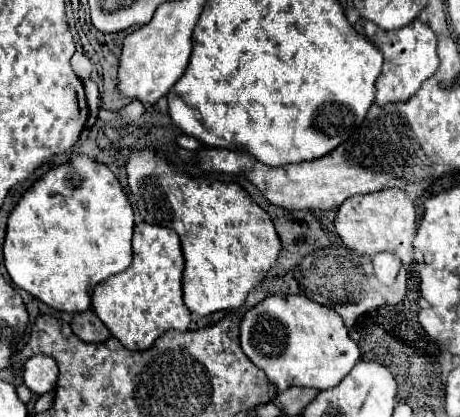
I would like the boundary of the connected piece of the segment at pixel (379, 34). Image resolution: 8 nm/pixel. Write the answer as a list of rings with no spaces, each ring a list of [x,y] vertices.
[[[362,21],[362,33],[372,39],[378,49],[384,53],[384,65],[382,65],[382,73],[376,79],[376,105],[386,105],[386,103],[402,103],[408,101],[418,89],[420,85],[434,75],[434,71],[438,69],[438,53],[436,53],[436,45],[438,39],[432,33],[432,29],[422,23],[422,21],[414,21],[412,25],[406,25],[404,29],[398,31],[384,31],[368,21]]]

